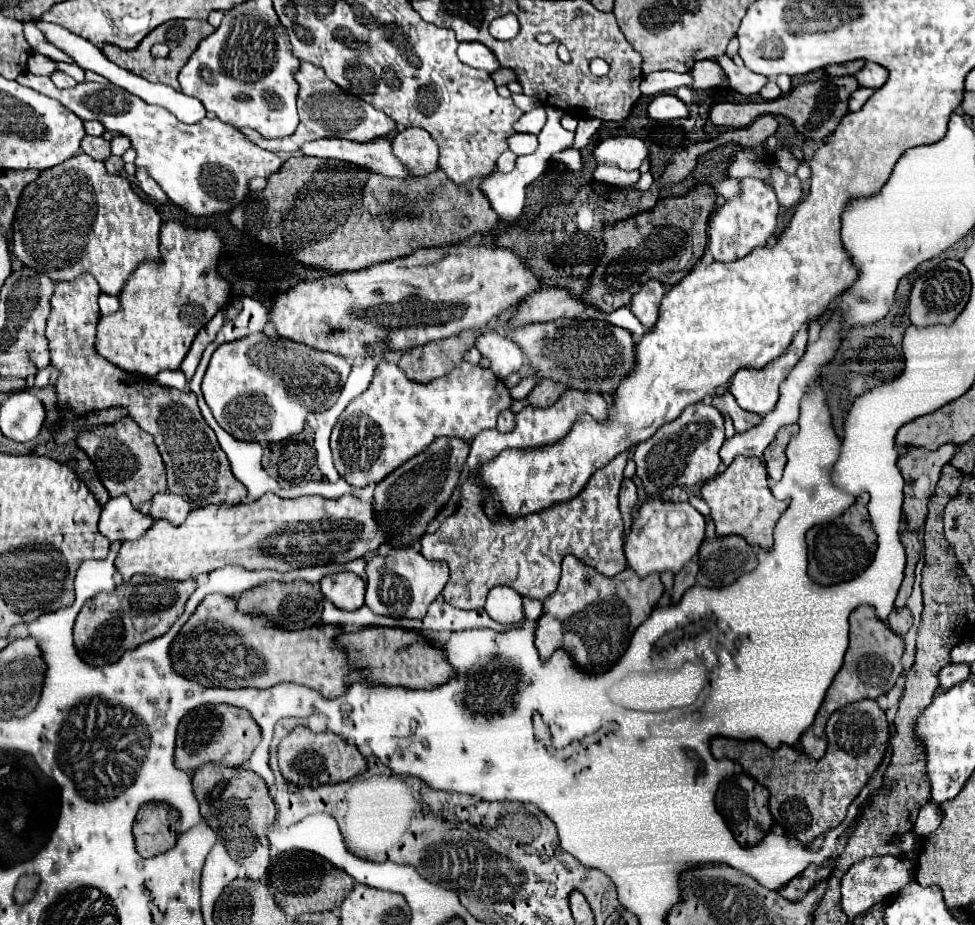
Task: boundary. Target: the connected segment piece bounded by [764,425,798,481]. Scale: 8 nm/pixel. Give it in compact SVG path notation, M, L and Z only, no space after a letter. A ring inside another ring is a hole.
M790 425L790 427L782 427L776 435L776 439L770 443L770 447L764 453L764 463L768 469L768 477L778 481L782 477L782 469L786 465L786 445L788 441L798 433L798 425Z

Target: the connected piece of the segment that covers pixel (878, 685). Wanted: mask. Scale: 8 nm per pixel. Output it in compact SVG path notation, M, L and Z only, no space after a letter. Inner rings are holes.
M860 605L852 611L850 615L850 645L848 651L844 655L844 663L842 663L842 671L838 671L838 675L834 677L834 683L830 685L830 691L826 693L826 699L814 719L814 723L802 733L800 737L800 745L802 751L812 757L812 759L820 759L826 751L826 721L830 717L832 711L854 703L854 701L862 701L862 699L876 699L884 693L888 693L896 679L902 673L902 663L900 657L904 653L904 643L898 635L894 635L874 613L872 605Z

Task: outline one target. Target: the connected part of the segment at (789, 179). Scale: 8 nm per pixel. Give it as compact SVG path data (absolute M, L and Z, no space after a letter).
M772 165L770 185L774 187L778 203L784 209L792 209L796 203L800 203L800 199L802 199L802 187L800 187L800 179L796 175L788 175L778 165Z

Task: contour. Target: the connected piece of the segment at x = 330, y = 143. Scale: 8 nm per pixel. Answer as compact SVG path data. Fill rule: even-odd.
M316 139L308 141L300 147L302 155L318 157L318 159L338 159L346 163L354 163L358 167L366 167L368 171L386 175L386 177L408 177L408 171L402 163L392 155L388 139L376 139L370 143L356 143L348 139Z

